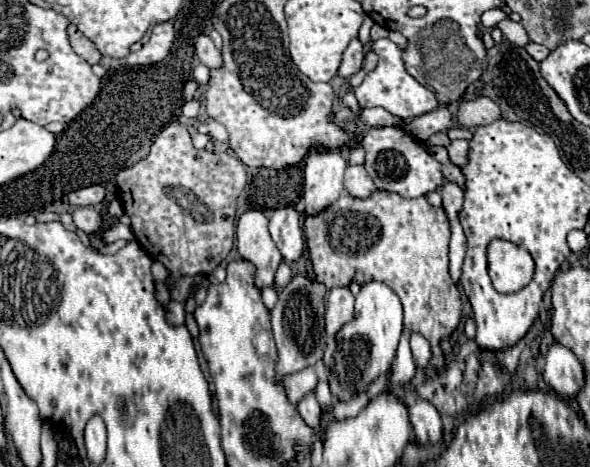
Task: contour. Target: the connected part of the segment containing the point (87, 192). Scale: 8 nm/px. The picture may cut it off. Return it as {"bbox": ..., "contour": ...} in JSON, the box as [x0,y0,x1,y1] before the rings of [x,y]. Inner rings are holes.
{"bbox":[68,185,106,207],"contour":[[[90,185],[68,193],[68,203],[72,207],[94,207],[104,201],[104,195],[106,195],[106,189],[102,185]]]}

